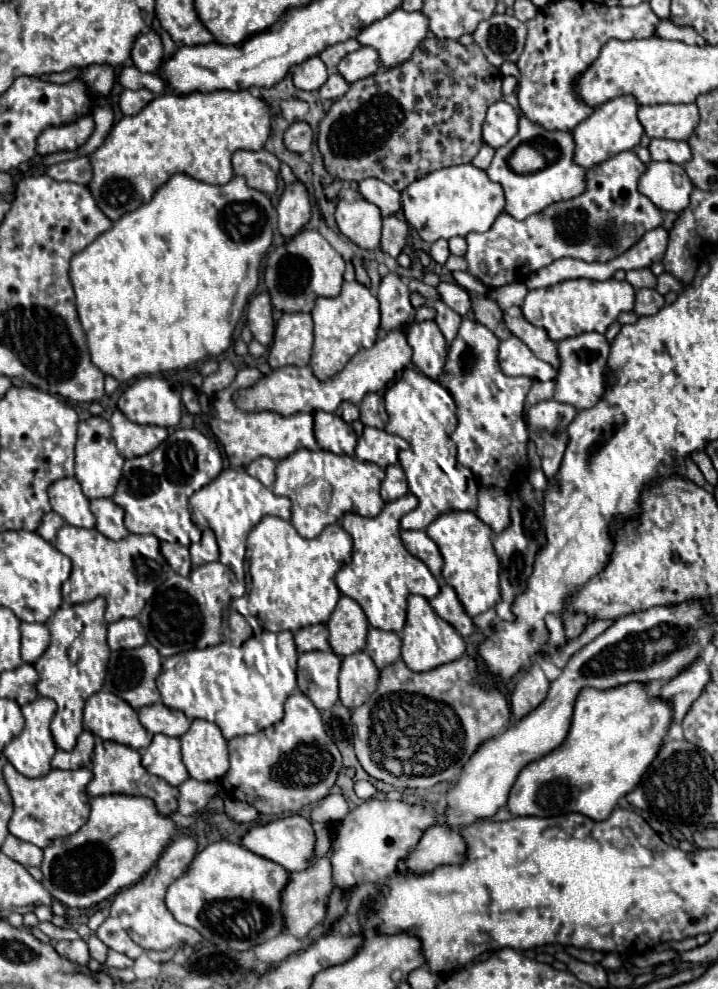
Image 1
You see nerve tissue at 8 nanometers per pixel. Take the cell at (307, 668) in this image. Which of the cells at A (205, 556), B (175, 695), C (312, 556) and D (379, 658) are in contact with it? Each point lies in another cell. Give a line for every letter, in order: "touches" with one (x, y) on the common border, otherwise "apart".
A: apart
B: touches (296, 671)
C: apart
D: apart

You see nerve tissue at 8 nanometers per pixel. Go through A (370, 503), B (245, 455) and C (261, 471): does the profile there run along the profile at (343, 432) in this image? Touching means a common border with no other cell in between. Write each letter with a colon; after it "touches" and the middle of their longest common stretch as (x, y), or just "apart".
A: touches (336, 453)
B: touches (313, 432)
C: apart

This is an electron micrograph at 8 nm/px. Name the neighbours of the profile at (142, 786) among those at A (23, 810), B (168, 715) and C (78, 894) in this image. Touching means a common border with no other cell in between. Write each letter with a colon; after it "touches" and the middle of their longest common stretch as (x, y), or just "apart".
A: touches (89, 782)
B: apart
C: touches (135, 795)

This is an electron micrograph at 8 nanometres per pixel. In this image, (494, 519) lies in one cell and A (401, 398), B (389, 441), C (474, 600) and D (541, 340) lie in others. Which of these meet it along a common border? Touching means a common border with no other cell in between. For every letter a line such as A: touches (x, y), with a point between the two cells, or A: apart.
A: touches (477, 498)
B: apart
C: touches (484, 523)
D: apart

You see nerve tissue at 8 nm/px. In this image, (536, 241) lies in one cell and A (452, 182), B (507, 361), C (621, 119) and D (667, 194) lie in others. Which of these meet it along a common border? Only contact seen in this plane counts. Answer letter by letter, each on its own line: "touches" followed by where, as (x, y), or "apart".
A: touches (488, 229)
B: apart
C: touches (609, 157)
D: touches (646, 195)

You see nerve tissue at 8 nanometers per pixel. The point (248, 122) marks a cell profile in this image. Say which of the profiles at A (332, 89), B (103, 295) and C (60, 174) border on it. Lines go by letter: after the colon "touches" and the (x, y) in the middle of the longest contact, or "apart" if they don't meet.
A: apart
B: touches (165, 182)
C: touches (91, 169)

